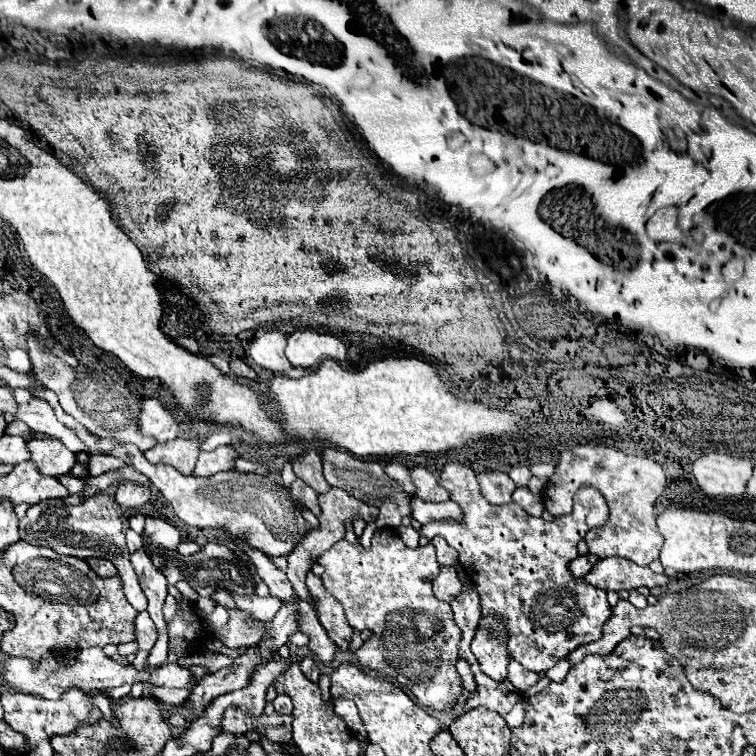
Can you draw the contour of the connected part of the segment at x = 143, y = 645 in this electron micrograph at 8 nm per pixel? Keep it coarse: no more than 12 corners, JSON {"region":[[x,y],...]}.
{"region":[[148,611],[138,613],[136,639],[140,649],[150,651],[158,633]]}

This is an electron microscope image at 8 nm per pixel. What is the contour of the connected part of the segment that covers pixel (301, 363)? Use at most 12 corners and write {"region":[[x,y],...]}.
{"region":[[294,331],[286,357],[294,367],[344,361],[344,343],[328,333]]}

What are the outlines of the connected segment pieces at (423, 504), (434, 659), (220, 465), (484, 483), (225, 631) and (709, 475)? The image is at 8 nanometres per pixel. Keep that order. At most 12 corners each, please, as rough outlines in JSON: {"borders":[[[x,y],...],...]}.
{"borders":[[[412,495],[412,519],[458,519],[454,501],[432,503]],[[394,529],[318,559],[360,665],[448,711],[460,629],[434,545]],[[232,445],[202,451],[196,477],[234,471],[238,451]],[[478,473],[482,495],[490,503],[512,501],[516,485],[506,473]],[[228,609],[216,637],[230,649],[256,645],[264,629],[254,615]],[[726,453],[694,461],[694,477],[710,497],[746,493],[752,461]]]}

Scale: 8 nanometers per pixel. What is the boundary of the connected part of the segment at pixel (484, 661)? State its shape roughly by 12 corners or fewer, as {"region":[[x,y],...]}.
{"region":[[480,619],[472,653],[488,677],[504,681],[504,623]]}

